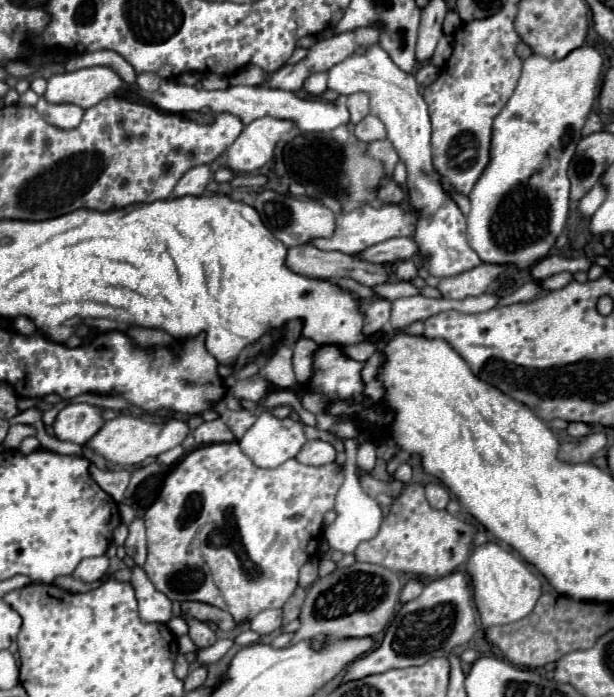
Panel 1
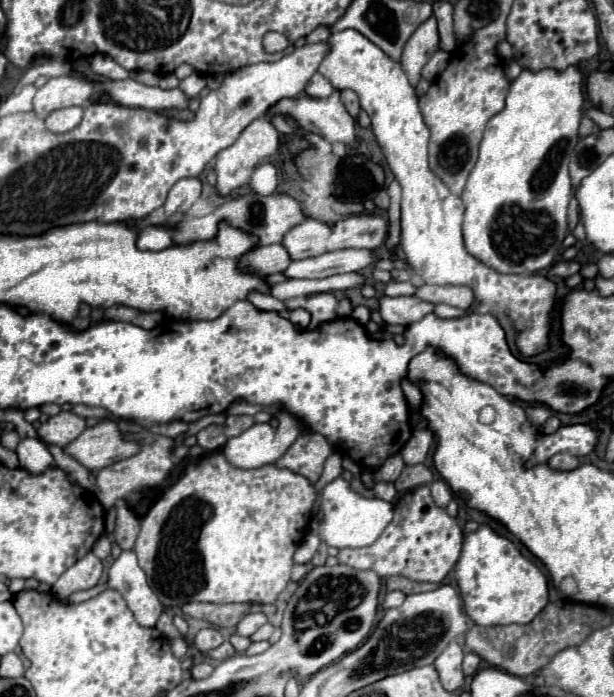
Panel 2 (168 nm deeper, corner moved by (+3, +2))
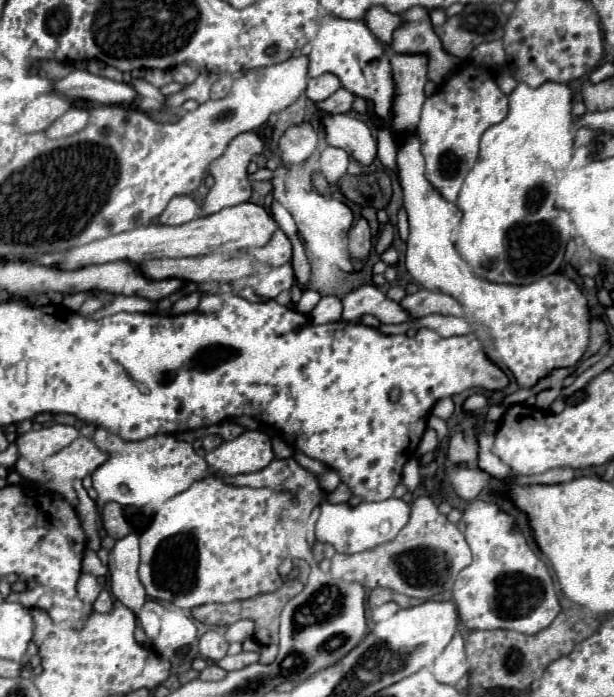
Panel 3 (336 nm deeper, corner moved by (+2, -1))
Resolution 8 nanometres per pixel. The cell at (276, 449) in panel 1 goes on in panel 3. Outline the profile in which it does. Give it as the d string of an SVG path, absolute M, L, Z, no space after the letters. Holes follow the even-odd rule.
M247 430L235 440L223 442L219 448L205 456L205 462L213 472L225 476L237 476L245 472L257 472L275 458L271 438L261 430Z

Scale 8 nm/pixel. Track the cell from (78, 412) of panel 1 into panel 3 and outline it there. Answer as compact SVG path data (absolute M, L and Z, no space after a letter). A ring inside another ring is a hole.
M53 424L51 428L47 426L41 430L31 430L21 438L17 438L19 456L29 460L31 464L39 464L47 456L69 446L77 436L79 436L79 430L67 424Z

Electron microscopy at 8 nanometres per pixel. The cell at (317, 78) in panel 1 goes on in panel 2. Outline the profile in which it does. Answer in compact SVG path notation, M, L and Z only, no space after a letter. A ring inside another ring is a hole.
M314 73L314 77L306 85L306 95L310 95L310 97L328 97L330 93L334 93L334 87L330 85L330 81L326 77L322 77L320 73Z

